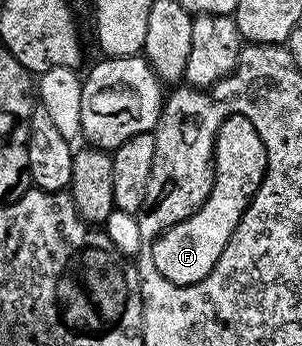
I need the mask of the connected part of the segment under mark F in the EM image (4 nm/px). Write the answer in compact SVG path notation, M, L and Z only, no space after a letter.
M243 114L226 117L215 137L210 193L189 218L167 228L153 242L152 262L168 282L175 286L193 286L214 269L250 199L257 193L266 165L267 149L253 121Z

